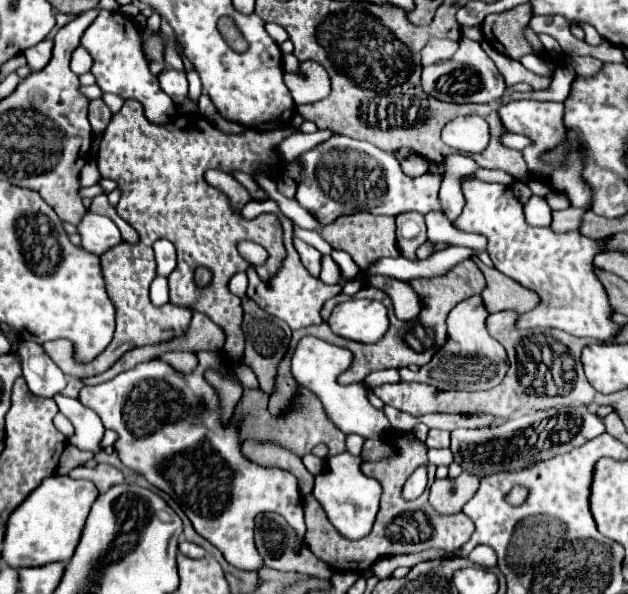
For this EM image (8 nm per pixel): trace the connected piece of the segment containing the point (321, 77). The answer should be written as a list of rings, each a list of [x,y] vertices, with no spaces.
[[[301,62],[297,72],[285,72],[285,84],[295,104],[311,104],[329,96],[329,74],[319,62]]]

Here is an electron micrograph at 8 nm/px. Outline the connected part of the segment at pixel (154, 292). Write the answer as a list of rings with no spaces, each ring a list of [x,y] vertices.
[[[155,278],[151,282],[151,302],[155,306],[163,306],[169,302],[169,294],[167,294],[167,278]]]

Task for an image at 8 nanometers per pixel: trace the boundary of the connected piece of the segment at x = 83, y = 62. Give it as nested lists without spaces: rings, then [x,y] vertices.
[[[79,46],[79,48],[73,52],[73,58],[71,58],[71,70],[79,76],[79,74],[89,72],[91,66],[93,66],[93,58],[89,56],[89,52],[87,52],[83,46]]]

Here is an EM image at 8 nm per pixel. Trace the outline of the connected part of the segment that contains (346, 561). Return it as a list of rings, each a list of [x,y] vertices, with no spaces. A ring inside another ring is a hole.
[[[397,438],[397,456],[395,458],[363,464],[363,472],[367,476],[375,478],[383,486],[381,508],[379,508],[379,514],[377,514],[377,520],[373,524],[371,534],[367,534],[361,540],[343,538],[331,526],[331,522],[329,522],[325,510],[321,508],[321,504],[315,502],[313,496],[309,496],[303,502],[306,525],[305,544],[309,546],[309,550],[317,558],[321,558],[333,570],[339,570],[339,572],[349,572],[349,570],[365,572],[365,570],[369,570],[369,566],[377,558],[393,556],[393,554],[413,554],[413,552],[421,552],[421,550],[427,550],[427,548],[443,548],[443,550],[449,550],[449,552],[459,550],[471,538],[475,526],[471,518],[467,518],[467,515],[463,512],[439,516],[429,506],[429,490],[436,479],[436,469],[437,467],[429,464],[429,460],[427,460],[425,444],[421,444],[421,442],[407,444],[407,442],[403,442],[403,438]],[[415,466],[427,466],[428,484],[425,492],[417,500],[405,502],[401,498],[401,488],[403,488],[405,480],[409,478],[409,474],[415,470]]]

